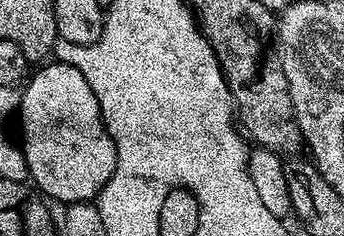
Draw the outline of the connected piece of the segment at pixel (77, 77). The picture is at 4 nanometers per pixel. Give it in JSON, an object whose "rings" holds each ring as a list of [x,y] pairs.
{"rings":[[[47,61],[40,67],[43,68],[26,82],[27,88],[22,88],[17,112],[17,127],[19,123],[23,130],[21,146],[27,162],[27,175],[38,193],[48,200],[56,199],[62,205],[86,203],[94,200],[109,177],[113,177],[117,165],[115,143],[103,123],[97,97],[93,89],[89,89],[89,81],[85,81],[81,69],[73,69],[73,65],[58,61]]]}

